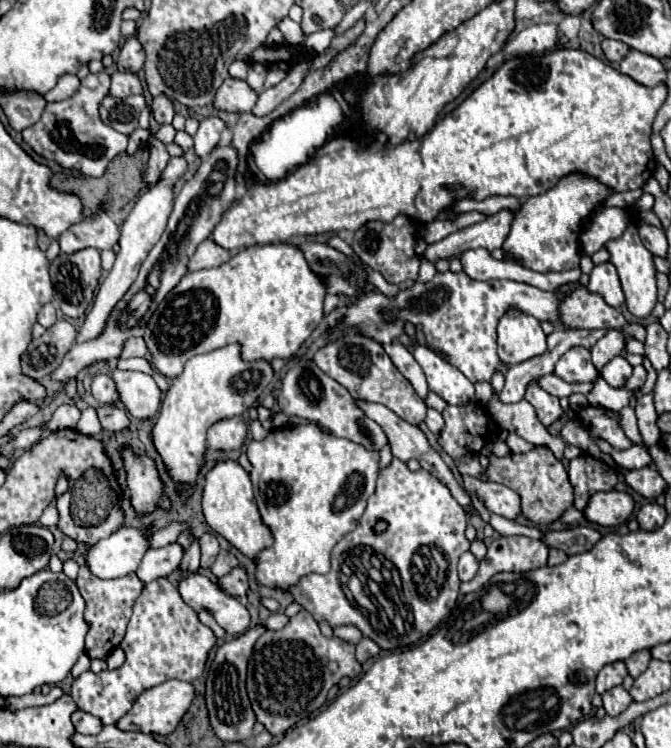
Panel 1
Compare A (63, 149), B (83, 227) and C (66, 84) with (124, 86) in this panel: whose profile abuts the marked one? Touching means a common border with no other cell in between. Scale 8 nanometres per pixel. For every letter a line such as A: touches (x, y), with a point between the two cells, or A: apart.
A: touches (109, 85)
B: apart
C: apart

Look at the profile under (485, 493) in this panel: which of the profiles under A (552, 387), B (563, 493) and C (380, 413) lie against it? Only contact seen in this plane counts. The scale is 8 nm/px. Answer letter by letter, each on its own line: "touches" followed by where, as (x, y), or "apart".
A: apart
B: touches (510, 489)
C: touches (465, 489)

